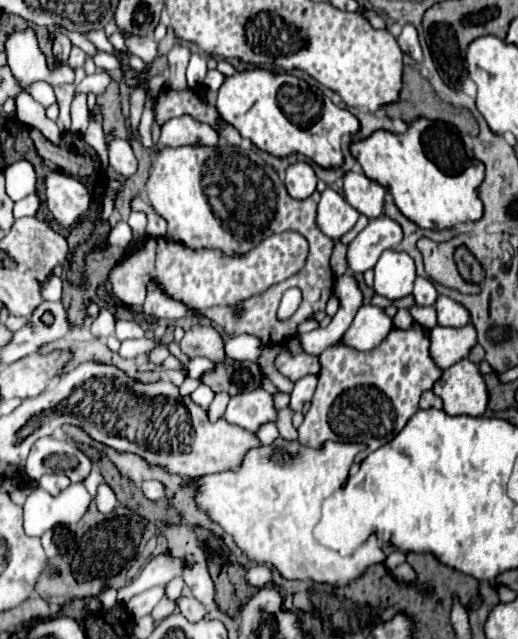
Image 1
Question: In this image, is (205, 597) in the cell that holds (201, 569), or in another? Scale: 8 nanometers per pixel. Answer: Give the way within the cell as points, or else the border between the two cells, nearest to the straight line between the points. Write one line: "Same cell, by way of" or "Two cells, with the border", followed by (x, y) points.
Same cell, by way of (203, 583)

